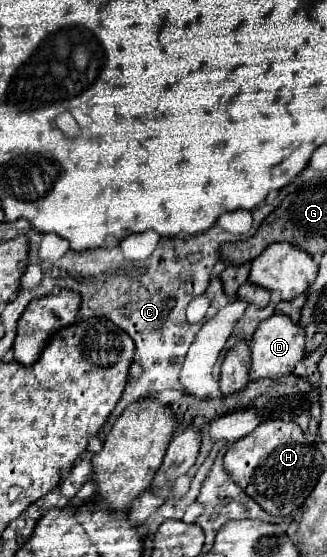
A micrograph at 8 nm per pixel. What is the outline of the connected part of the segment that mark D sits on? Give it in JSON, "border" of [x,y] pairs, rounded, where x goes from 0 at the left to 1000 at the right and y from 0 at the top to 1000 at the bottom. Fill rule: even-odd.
{"border":[[[844,562],[832,569],[820,569],[813,576],[801,576],[801,583],[789,583],[765,627],[771,627],[771,662],[765,662],[765,680],[807,680],[807,677],[862,677],[875,670],[899,670],[899,659],[930,645],[936,637],[936,601],[930,591],[917,583],[905,583],[881,566],[869,562]]]}

